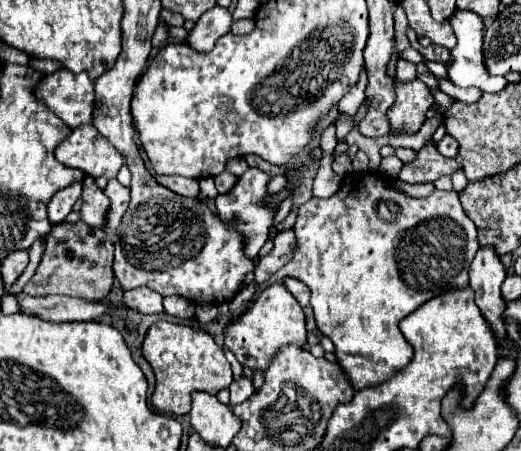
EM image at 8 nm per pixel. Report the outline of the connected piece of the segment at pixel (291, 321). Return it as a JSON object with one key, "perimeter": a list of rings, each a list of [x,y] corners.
{"perimeter":[[[282,283],[266,287],[250,309],[236,321],[228,323],[224,331],[224,347],[230,349],[244,367],[260,373],[268,369],[274,355],[286,345],[296,345],[300,349],[306,347],[306,315],[290,291],[282,287]]]}

